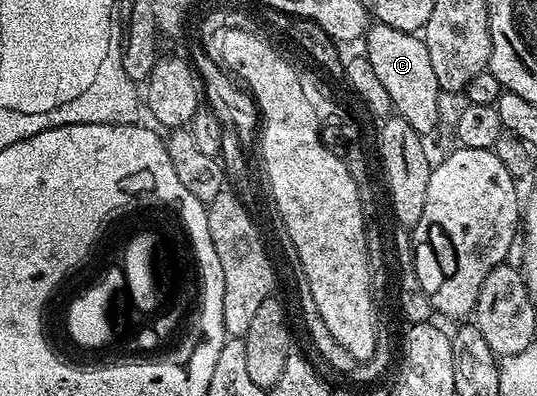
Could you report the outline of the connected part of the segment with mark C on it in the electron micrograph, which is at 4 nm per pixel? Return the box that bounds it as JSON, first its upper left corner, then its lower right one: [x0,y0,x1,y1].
[363,22,443,133]

